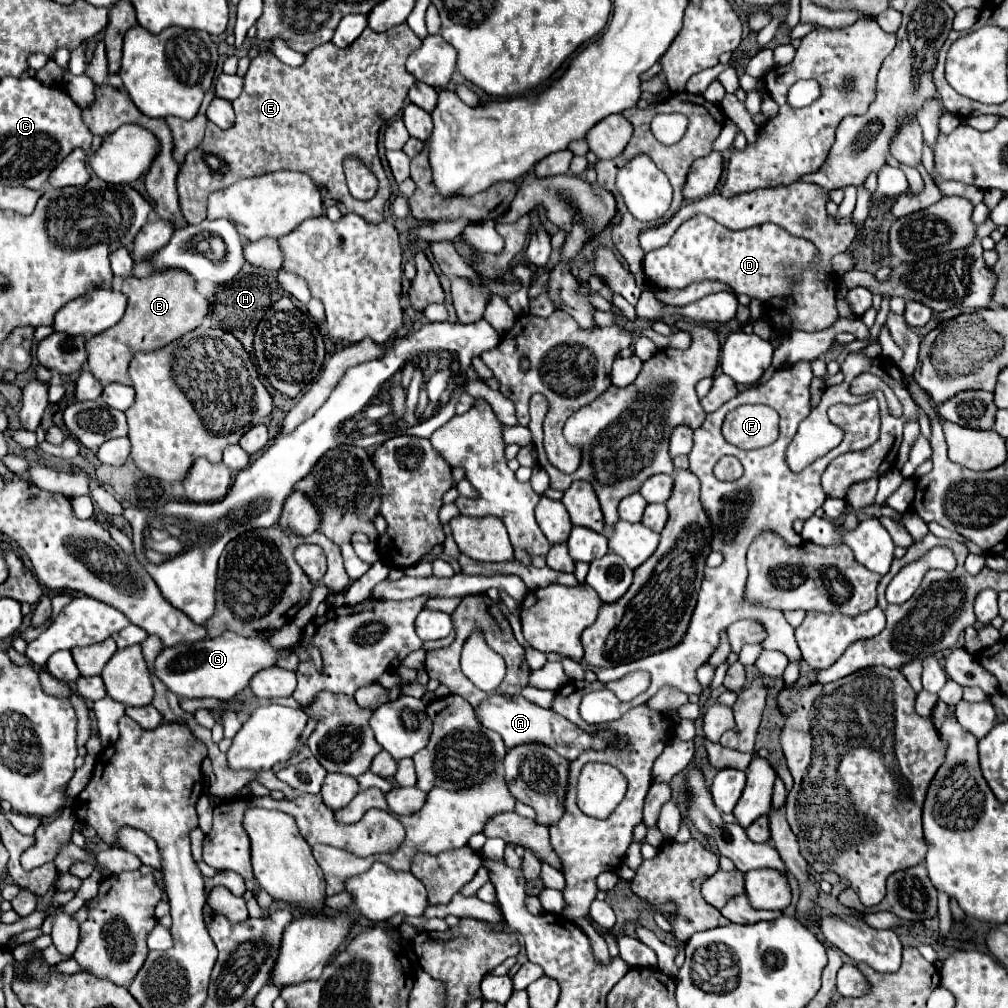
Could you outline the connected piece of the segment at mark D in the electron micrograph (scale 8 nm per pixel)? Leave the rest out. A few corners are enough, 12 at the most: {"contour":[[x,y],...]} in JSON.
{"contour":[[683,222],[643,272],[655,290],[721,280],[787,298],[815,244],[775,224]]}

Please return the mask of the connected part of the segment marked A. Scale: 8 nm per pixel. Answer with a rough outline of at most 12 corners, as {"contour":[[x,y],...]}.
{"contour":[[493,696],[475,710],[511,750],[543,744],[567,760],[627,748],[613,730],[585,732],[555,710]]}

